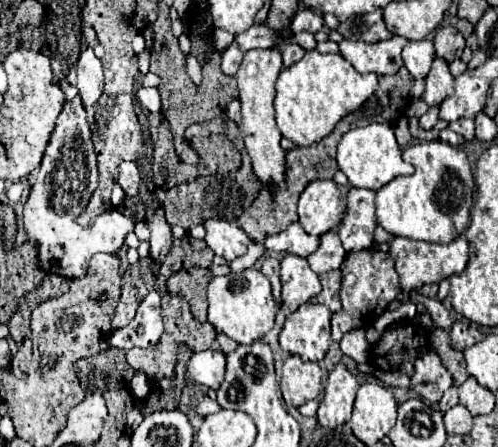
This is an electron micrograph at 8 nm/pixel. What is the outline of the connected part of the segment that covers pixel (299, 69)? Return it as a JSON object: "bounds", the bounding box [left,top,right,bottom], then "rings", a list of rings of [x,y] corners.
{"bounds":[276,49,378,147],"rings":[[[316,49],[308,51],[298,63],[282,69],[276,83],[276,123],[286,139],[298,147],[308,147],[322,141],[334,125],[348,113],[356,111],[378,89],[374,73],[358,73],[340,53],[322,55]]]}

